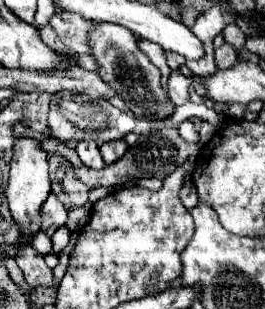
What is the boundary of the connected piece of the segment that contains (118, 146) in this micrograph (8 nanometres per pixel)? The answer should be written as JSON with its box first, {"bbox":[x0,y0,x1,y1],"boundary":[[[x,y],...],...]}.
{"bbox":[100,139,128,163],"boundary":[[[118,139],[118,141],[108,141],[104,145],[100,145],[100,151],[102,151],[102,157],[106,163],[114,163],[116,159],[120,159],[128,149],[128,143],[124,139]]]}

